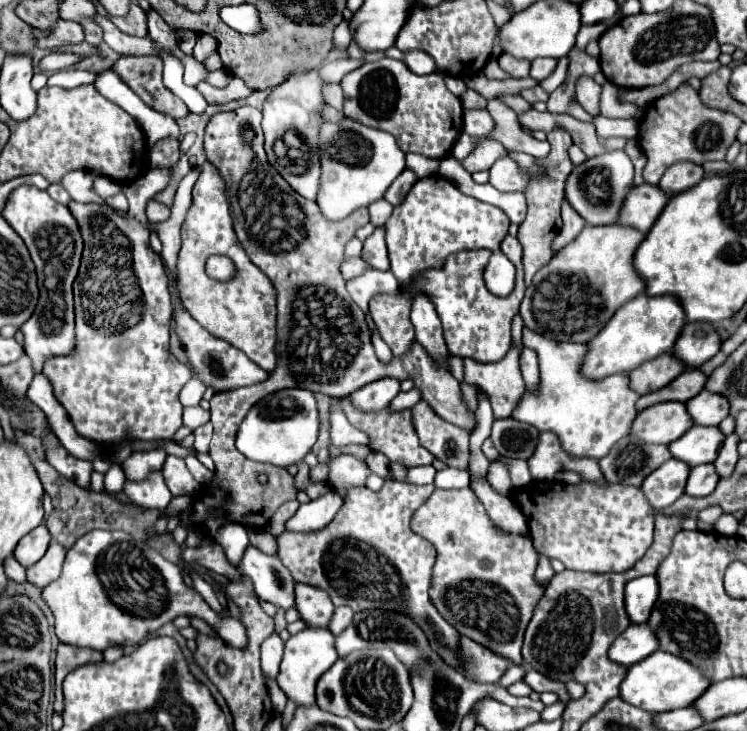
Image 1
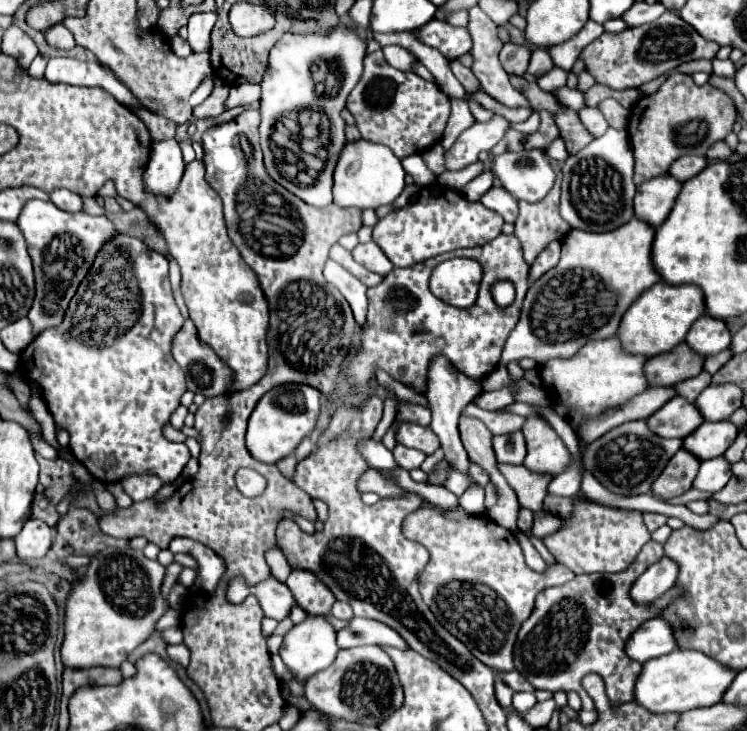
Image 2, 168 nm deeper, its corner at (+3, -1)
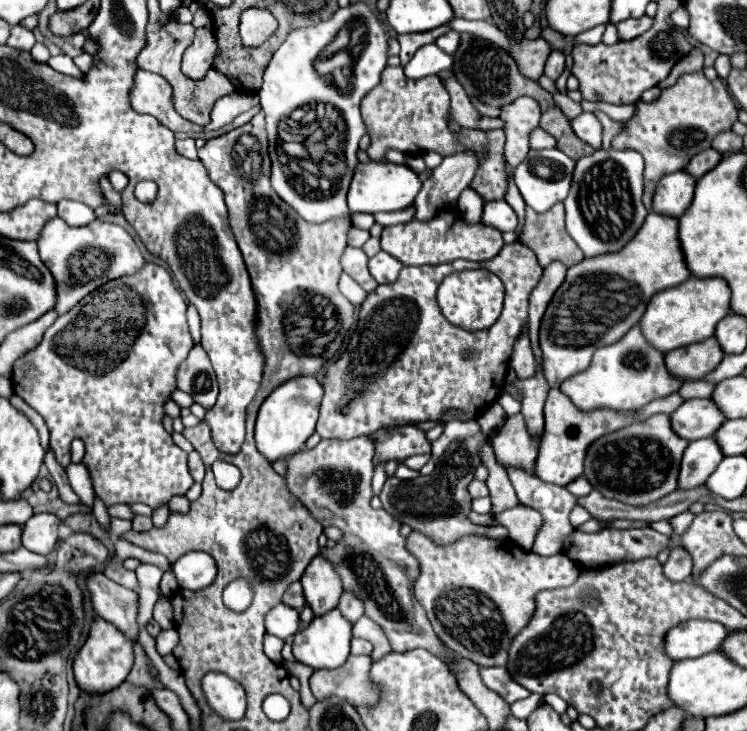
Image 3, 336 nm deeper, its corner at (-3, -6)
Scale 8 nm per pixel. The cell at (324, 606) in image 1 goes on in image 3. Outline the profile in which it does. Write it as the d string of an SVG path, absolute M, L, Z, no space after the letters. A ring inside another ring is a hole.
M318 554L316 558L312 558L300 582L304 588L306 604L312 608L314 616L322 616L338 606L342 584L338 580L338 574L334 572L334 566L324 556Z

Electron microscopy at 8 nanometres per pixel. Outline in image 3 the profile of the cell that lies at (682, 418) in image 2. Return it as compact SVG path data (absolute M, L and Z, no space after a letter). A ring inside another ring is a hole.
M694 398L678 406L678 410L672 412L670 422L674 434L692 442L710 438L718 430L718 426L706 426L706 424L722 424L724 416L722 412L718 412L718 406L710 398L704 400Z

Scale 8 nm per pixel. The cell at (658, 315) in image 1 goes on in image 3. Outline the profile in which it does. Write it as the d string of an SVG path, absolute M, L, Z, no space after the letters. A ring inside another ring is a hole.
M690 276L686 282L654 294L638 326L650 346L654 346L662 354L668 354L670 350L690 346L714 336L716 324L730 312L728 302L730 288L722 278L698 280Z

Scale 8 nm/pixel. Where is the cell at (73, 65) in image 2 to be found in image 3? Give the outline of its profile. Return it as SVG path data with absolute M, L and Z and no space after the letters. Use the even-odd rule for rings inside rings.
M66 54L52 56L52 58L48 60L48 66L52 66L54 70L58 70L60 74L74 76L74 78L78 78L78 80L82 80L82 78L84 78L84 72L82 72L82 70L74 64L74 60L72 60L70 56L66 56Z

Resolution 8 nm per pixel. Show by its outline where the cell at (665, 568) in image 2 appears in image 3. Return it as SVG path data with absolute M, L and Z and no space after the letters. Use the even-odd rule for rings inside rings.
M674 546L668 562L664 564L664 576L670 582L682 582L682 580L690 578L690 572L692 572L690 556L686 556L686 552L682 552L682 548Z

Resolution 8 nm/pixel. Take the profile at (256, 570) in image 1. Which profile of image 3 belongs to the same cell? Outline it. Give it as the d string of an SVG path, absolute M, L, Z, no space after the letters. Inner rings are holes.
M284 602L276 604L268 614L266 614L266 632L274 634L282 640L290 638L296 634L298 630L298 610L296 608L288 608Z

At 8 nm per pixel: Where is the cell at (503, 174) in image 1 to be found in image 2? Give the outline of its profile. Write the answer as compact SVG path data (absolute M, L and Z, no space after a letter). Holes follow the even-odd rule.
M538 149L504 153L496 157L494 171L514 199L524 199L528 203L544 199L556 181L550 159Z

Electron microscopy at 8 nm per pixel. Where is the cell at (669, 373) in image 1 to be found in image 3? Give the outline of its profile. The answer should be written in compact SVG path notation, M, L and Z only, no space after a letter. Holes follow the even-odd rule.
M716 338L690 344L666 354L666 368L672 376L680 380L700 380L712 372L722 360L722 348Z

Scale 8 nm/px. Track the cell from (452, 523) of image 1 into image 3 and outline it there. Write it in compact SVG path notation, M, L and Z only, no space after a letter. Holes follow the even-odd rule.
M412 530L406 548L410 548L420 562L422 574L414 582L414 596L424 606L434 630L458 656L468 658L478 666L506 666L508 648L514 636L530 622L536 610L536 594L544 588L566 588L580 576L578 566L572 564L566 554L560 552L554 556L540 556L536 552L526 552L510 538L462 536L454 544L440 546L422 532Z

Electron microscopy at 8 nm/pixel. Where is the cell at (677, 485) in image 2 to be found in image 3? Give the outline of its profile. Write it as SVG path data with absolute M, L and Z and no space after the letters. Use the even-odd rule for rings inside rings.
M714 438L690 442L684 452L680 476L678 476L678 490L692 490L706 482L706 478L714 472L714 468L722 460L722 452Z

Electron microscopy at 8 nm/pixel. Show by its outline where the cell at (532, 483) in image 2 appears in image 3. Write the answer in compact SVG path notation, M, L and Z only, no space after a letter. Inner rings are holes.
M560 388L548 390L548 398L544 404L544 418L546 418L546 436L540 444L540 454L534 466L534 474L542 482L550 482L558 486L566 486L572 478L582 476L582 466L584 466L582 462L594 440L598 440L604 434L610 434L610 432L616 432L620 428L640 422L636 412L618 412L610 408L582 412L572 404L570 398L566 398L560 392Z

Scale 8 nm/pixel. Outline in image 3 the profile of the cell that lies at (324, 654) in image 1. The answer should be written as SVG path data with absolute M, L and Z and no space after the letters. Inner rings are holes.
M330 610L324 616L314 618L304 630L296 632L292 642L292 654L296 662L310 666L312 670L322 668L338 668L346 662L350 654L350 638L352 638L352 624L340 616L338 610Z

